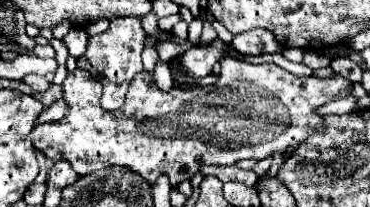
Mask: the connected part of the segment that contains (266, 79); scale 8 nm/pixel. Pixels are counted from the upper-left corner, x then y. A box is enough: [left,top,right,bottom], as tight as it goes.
[31,57,351,189]

